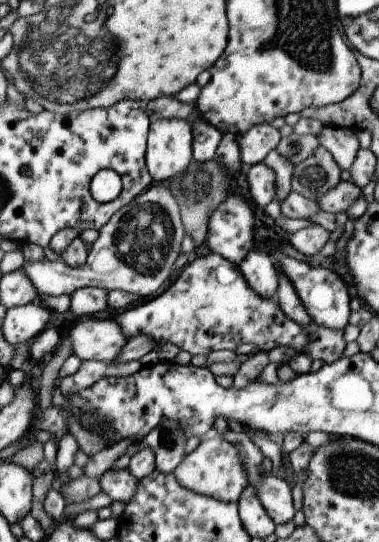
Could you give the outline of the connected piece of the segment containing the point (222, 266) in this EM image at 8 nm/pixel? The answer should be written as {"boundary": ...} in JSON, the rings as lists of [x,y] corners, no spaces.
{"boundary":[[[212,251],[192,256],[183,266],[178,278],[163,293],[141,300],[138,304],[117,312],[114,320],[127,336],[127,340],[136,335],[150,335],[158,344],[158,348],[170,342],[180,351],[187,352],[189,357],[196,354],[206,357],[207,354],[216,350],[235,352],[240,344],[250,343],[265,353],[272,348],[286,346],[286,348],[292,348],[295,354],[305,354],[310,360],[318,360],[322,365],[329,365],[343,356],[342,350],[346,344],[342,337],[342,329],[334,330],[318,326],[312,320],[303,327],[300,323],[288,318],[280,310],[275,297],[270,299],[259,297],[251,291],[236,265]]]}

